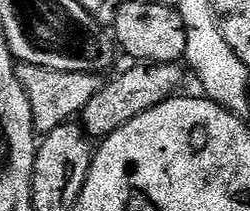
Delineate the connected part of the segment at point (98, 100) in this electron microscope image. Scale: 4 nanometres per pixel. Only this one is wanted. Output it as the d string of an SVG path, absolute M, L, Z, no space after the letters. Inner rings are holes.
M137 62L128 66L132 67L126 68L117 79L112 79L109 83L107 80L84 107L82 126L93 140L103 140L105 135L114 133L122 125L134 121L134 117L173 98L179 92L176 90L184 83L184 75L186 76L185 68L180 63Z

